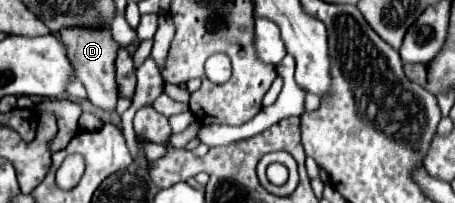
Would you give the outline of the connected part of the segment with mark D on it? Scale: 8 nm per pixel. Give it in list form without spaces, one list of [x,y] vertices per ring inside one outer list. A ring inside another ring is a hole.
[[[70,27],[60,31],[62,41],[68,45],[68,53],[72,55],[74,69],[78,71],[78,79],[84,83],[88,91],[88,99],[94,107],[102,111],[116,111],[116,101],[120,97],[116,89],[116,51],[118,43],[112,39],[108,27]]]

